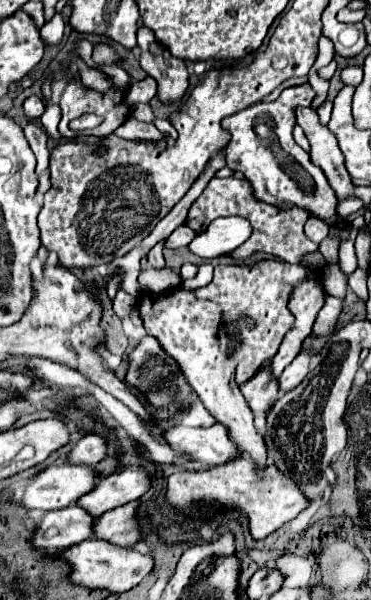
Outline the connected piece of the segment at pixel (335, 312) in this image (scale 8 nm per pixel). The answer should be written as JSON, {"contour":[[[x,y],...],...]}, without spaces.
{"contour":[[[325,293],[325,305],[317,315],[317,321],[313,323],[311,337],[329,337],[337,329],[341,309],[343,309],[343,299]]]}

